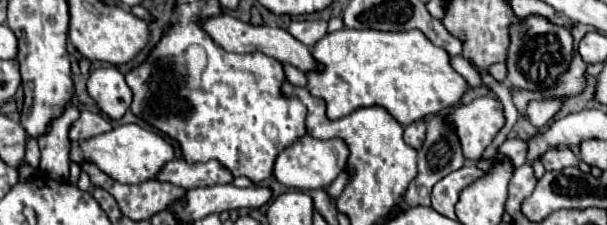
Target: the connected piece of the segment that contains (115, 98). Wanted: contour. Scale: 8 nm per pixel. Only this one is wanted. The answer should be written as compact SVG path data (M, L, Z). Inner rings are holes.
M96 68L88 78L88 94L98 108L110 118L120 120L132 102L132 92L124 80L124 74L116 68Z

